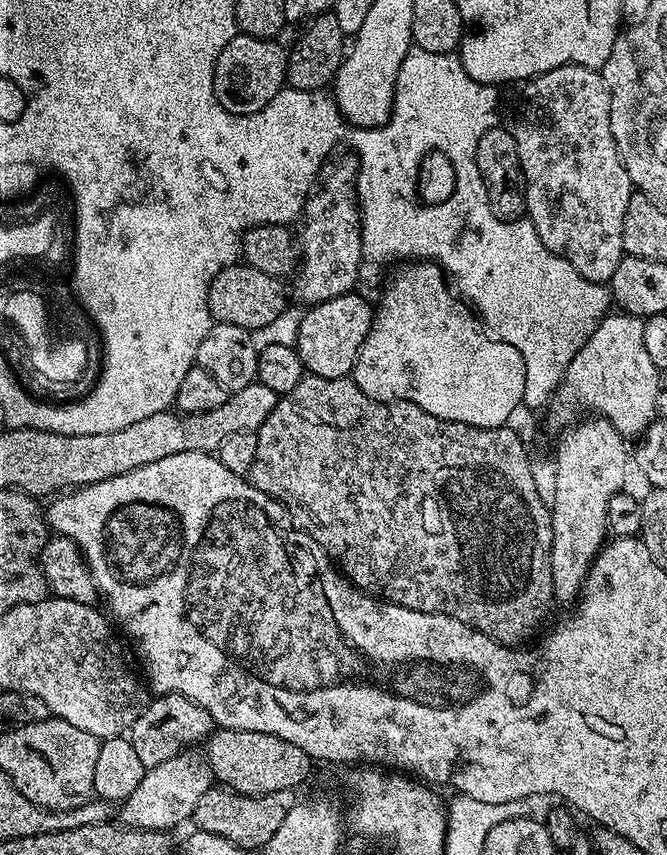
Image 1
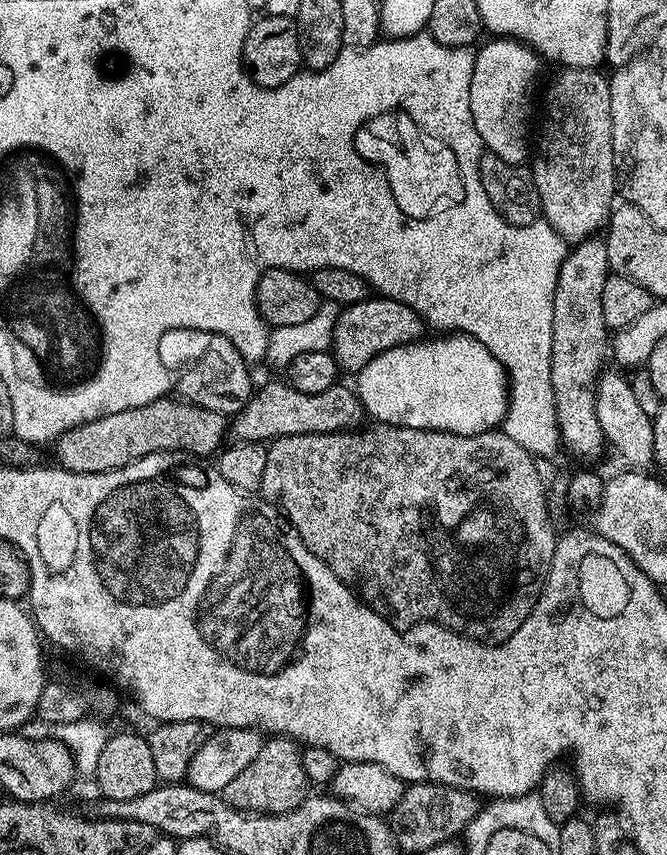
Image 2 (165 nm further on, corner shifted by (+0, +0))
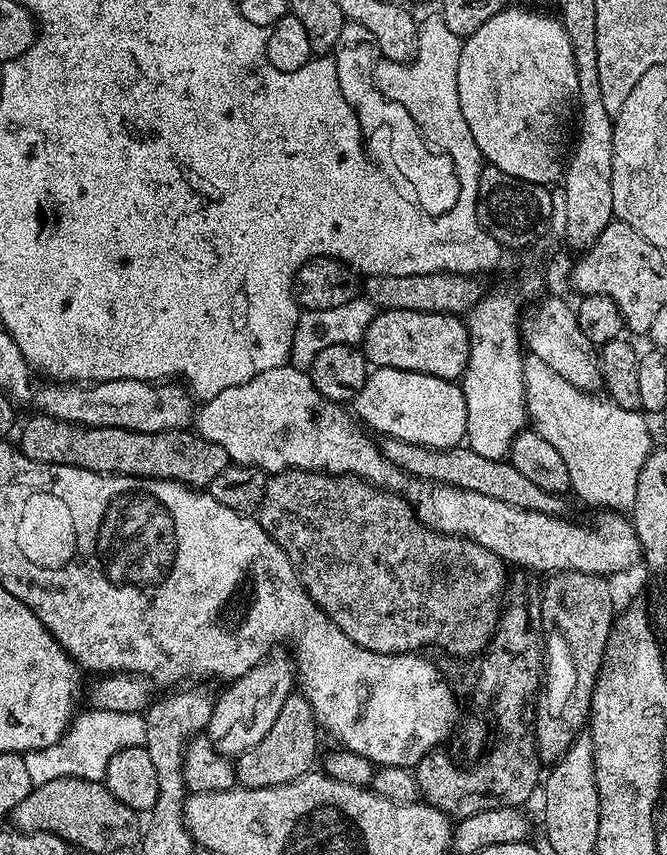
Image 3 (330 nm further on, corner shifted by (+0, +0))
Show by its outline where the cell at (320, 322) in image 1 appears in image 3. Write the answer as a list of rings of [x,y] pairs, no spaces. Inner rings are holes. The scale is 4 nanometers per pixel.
[[[380,310],[365,332],[362,351],[372,368],[397,368],[459,381],[468,368],[471,341],[461,317],[418,310]]]

